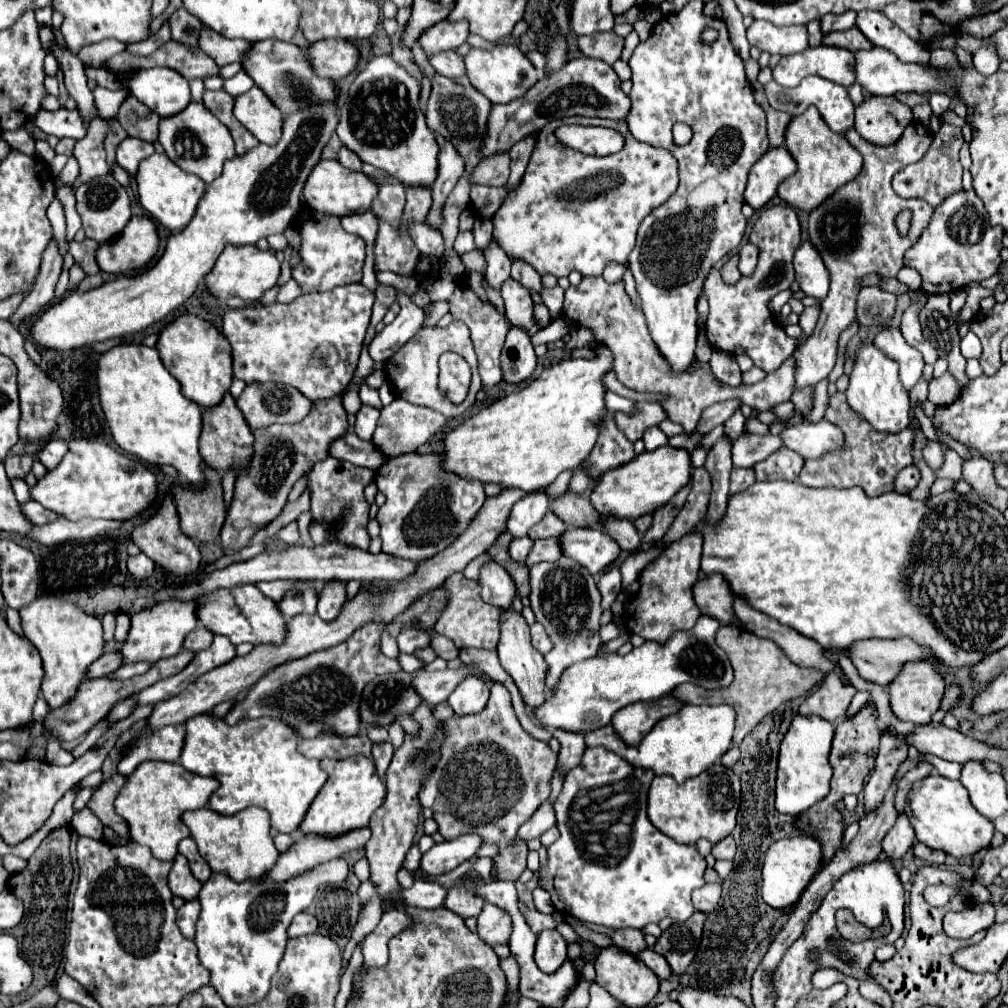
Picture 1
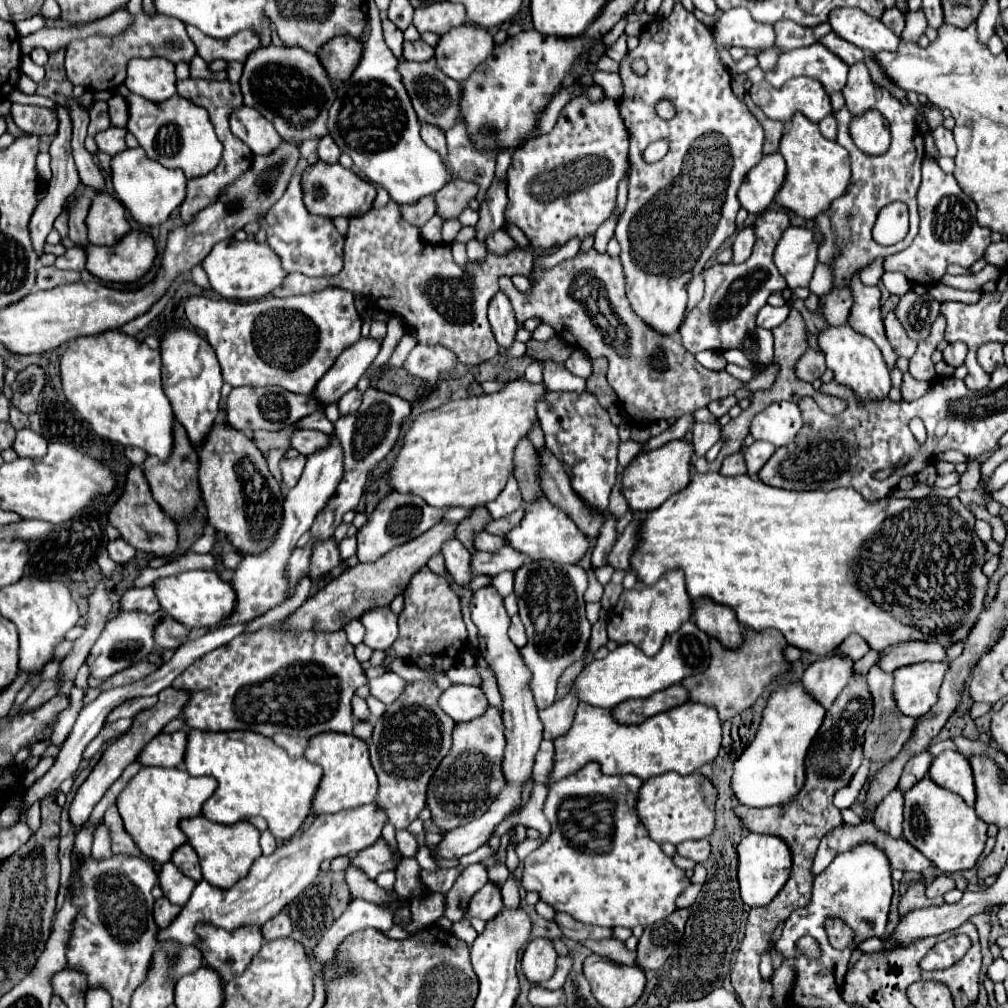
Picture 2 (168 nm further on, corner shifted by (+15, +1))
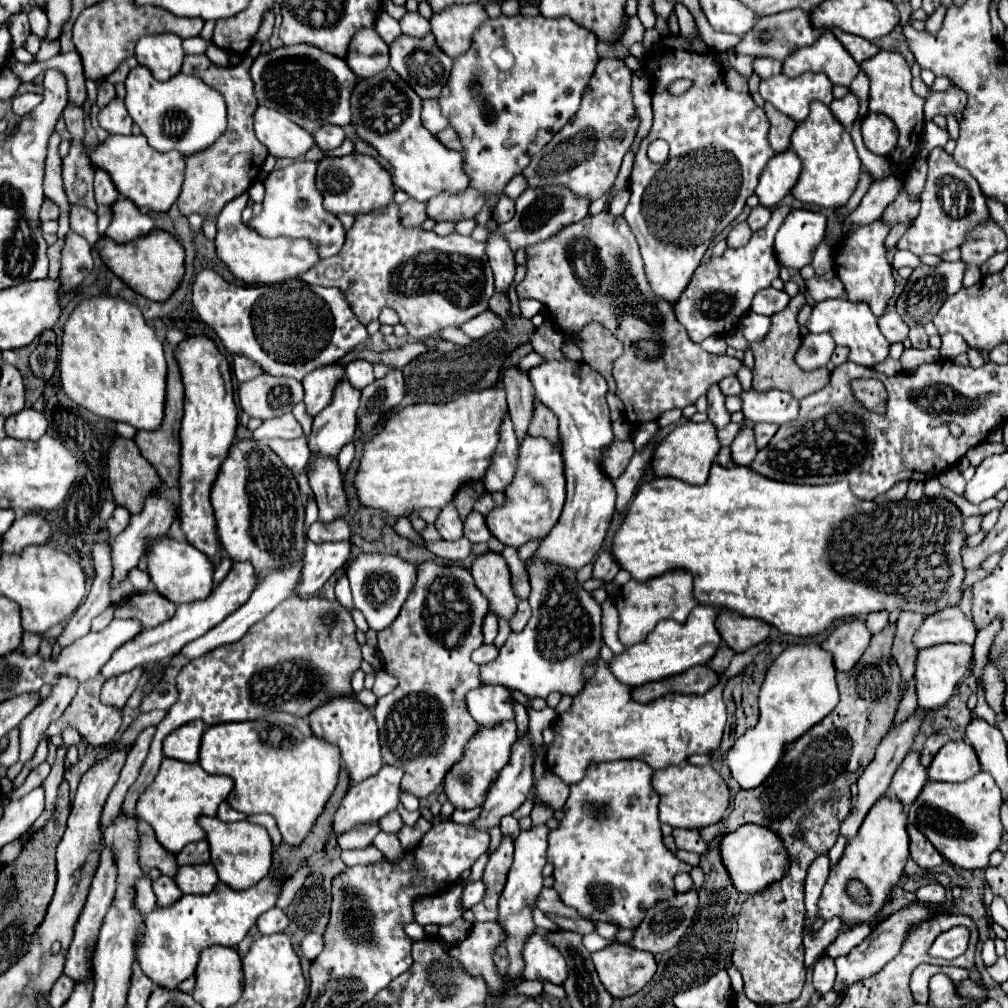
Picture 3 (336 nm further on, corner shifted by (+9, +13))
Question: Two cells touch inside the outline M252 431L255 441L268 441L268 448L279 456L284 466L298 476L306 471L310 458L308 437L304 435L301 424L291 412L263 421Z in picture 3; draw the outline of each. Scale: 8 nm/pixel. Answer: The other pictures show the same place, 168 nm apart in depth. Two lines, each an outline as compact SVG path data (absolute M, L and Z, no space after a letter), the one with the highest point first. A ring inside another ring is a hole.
M291 412L276 418L263 421L256 430L252 431L255 441L268 441L270 439L299 439L304 436L301 424L295 419Z
M301 436L299 439L270 439L268 448L279 456L284 466L298 476L306 471L306 464L310 458L310 449L308 448L308 437Z

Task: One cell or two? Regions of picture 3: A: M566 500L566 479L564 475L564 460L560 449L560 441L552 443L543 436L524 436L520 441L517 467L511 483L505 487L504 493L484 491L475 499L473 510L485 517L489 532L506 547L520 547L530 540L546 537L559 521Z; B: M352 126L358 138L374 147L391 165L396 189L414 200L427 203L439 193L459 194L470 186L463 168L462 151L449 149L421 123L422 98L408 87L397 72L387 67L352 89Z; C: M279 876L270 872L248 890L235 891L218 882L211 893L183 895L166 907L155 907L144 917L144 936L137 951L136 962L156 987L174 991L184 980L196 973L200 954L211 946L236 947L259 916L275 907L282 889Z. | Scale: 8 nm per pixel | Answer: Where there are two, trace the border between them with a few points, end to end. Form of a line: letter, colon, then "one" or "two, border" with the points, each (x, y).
A: two, border (504, 493), (504, 500), (484, 516)
B: one
C: one

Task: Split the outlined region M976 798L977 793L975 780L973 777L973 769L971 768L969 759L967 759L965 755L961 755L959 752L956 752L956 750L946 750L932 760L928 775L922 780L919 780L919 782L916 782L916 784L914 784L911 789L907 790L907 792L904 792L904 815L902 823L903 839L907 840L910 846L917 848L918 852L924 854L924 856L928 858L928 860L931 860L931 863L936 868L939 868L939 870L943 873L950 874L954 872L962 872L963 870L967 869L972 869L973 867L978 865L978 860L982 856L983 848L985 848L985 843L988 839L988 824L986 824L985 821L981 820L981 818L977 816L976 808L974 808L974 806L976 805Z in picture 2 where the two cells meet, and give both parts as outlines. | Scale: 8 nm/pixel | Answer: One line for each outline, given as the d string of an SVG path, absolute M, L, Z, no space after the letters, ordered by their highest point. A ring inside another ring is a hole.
M946 750L932 760L927 776L941 788L958 794L968 806L976 805L973 769L965 755L956 750Z
M924 777L904 792L903 839L917 848L946 874L962 872L978 865L988 839L988 824L977 816L976 808L965 804L958 794Z

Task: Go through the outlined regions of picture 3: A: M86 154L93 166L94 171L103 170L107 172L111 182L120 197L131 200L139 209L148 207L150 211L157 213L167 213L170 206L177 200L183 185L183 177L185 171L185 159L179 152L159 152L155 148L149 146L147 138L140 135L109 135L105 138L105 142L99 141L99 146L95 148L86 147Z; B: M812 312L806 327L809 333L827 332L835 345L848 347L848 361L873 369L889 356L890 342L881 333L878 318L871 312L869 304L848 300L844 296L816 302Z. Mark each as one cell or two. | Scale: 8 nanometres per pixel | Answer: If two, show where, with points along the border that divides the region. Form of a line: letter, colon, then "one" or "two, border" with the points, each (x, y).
A: one
B: one

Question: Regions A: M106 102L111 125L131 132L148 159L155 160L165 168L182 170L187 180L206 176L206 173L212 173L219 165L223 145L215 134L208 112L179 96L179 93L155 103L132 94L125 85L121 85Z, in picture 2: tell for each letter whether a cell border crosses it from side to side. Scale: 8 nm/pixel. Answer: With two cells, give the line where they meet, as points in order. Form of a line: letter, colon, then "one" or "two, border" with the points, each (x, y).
A: two, border (115, 92), (120, 94), (127, 104), (128, 119), (126, 128)

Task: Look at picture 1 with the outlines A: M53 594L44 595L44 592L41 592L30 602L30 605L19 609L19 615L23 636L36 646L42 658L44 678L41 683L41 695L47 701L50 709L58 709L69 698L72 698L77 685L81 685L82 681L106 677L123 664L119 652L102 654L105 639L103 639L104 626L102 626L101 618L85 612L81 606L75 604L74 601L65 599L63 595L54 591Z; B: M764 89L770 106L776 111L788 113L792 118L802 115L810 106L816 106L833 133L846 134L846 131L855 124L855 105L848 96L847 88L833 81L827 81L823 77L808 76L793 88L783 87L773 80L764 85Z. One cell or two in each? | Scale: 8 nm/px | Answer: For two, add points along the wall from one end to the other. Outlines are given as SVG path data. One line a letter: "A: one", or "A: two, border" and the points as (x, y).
A: two, border (103, 654), (83, 672), (82, 674), (85, 679)
B: one

